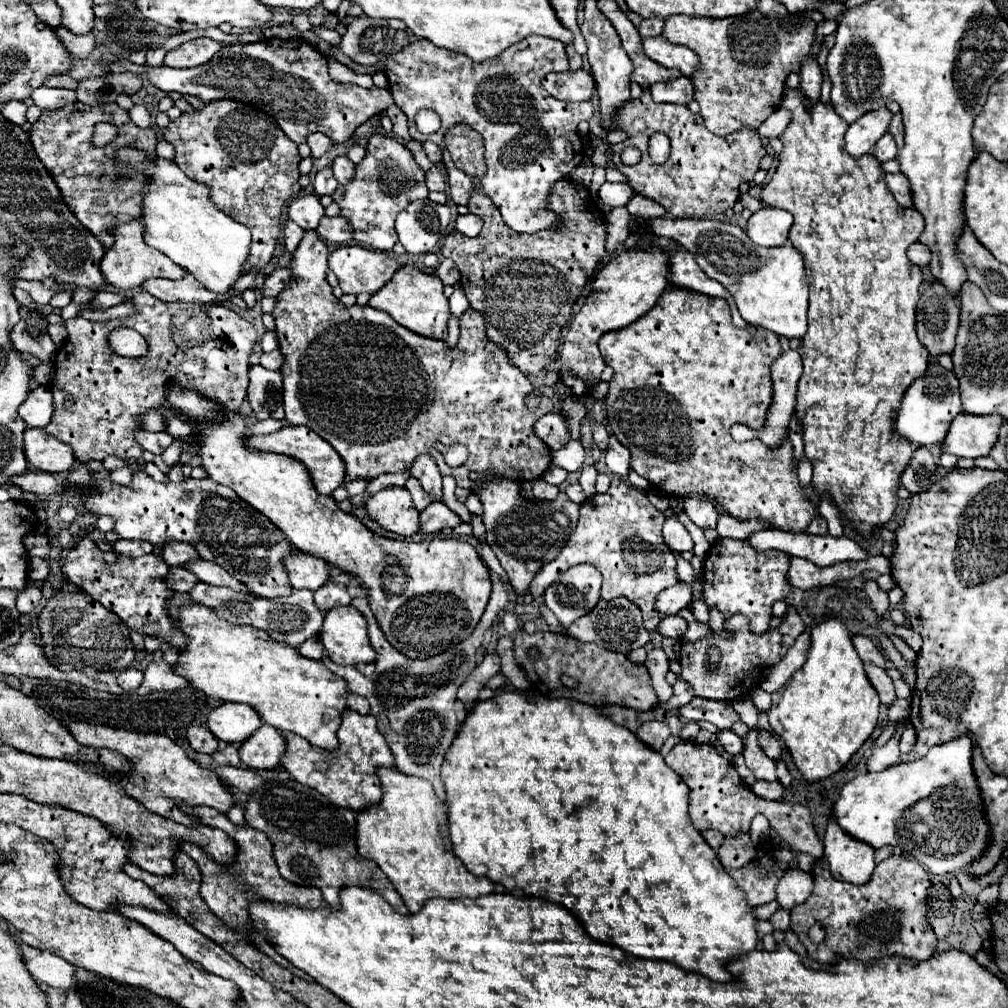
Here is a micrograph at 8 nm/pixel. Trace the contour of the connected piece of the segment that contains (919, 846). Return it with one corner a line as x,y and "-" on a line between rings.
960,737
950,743
934,745
928,755
912,763
900,763
884,769
882,773
858,775
840,791
838,801
832,807
832,815
842,831
874,849
884,845
900,847
904,853
912,855
918,863
926,867
928,873
964,873
966,867
978,859
988,847
988,823
982,813
980,789
976,787
976,777
972,771
972,741
970,737

